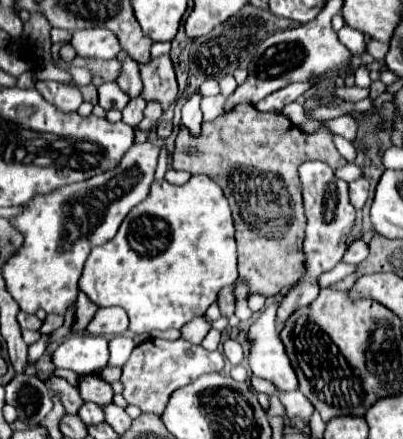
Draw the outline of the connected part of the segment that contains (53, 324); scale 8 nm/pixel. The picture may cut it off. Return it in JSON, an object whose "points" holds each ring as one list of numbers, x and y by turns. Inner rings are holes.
{"points":[[47,314,39,332,41,332,41,336,45,336,45,334,51,334,53,330,57,330,59,326,63,326,63,318,59,318,59,314]]}

